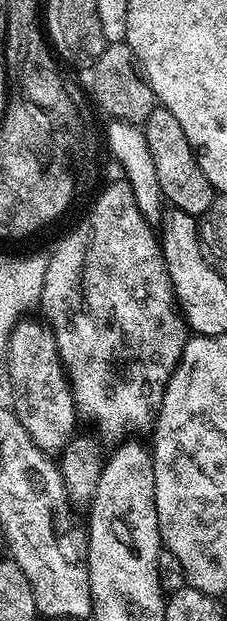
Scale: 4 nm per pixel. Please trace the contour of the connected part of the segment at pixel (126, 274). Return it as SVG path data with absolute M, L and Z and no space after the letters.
M117 178L116 181L105 183L102 189L100 203L93 212L92 219L82 222L82 227L72 239L65 240L63 247L57 252L55 258L48 257L46 266L46 278L42 286L39 307L44 308L43 315L56 335L60 360L63 361L65 371L69 375L72 385L72 397L76 403L77 413L81 417L90 416L102 431L108 436L120 436L116 438L128 438L139 428L144 428L153 423L157 412L160 411L160 403L166 394L166 386L174 374L174 370L180 361L182 350L190 339L189 329L186 327L184 318L176 302L176 296L172 293L170 274L166 270L164 256L160 252L160 242L153 225L146 218L142 218L142 210L138 210L138 202L134 202L134 190L130 190L127 180Z

